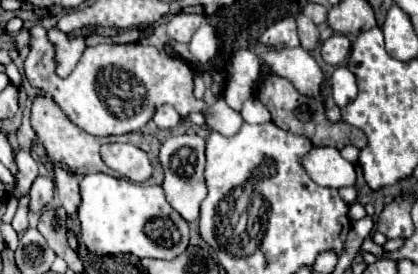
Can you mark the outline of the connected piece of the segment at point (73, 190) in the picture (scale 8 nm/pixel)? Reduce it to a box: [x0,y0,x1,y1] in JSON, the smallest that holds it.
[54,167,80,215]

